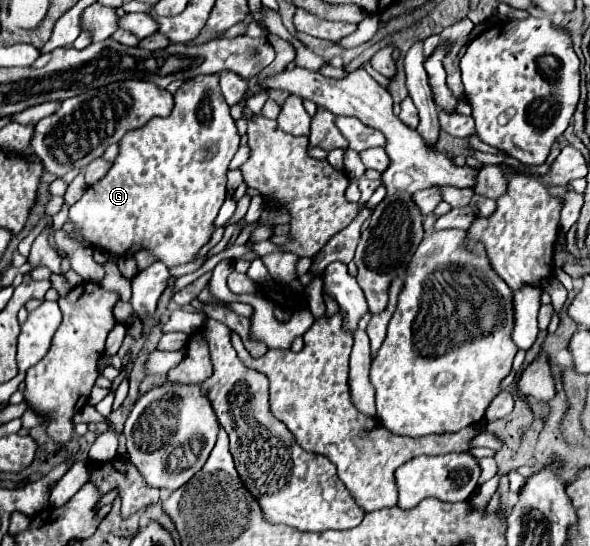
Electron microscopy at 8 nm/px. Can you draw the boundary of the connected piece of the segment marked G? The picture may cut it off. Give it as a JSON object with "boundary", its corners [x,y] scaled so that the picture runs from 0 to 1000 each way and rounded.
{"boundary":[[[342,136],[342,139],[332,139],[332,143],[312,150],[312,154],[302,161],[302,168],[295,172],[295,201],[288,205],[288,212],[281,212],[281,216],[264,212],[264,216],[258,216],[251,227],[244,227],[241,234],[217,238],[217,242],[210,245],[210,253],[200,260],[203,278],[200,278],[200,286],[197,286],[190,308],[183,311],[183,319],[180,319],[173,330],[166,330],[163,337],[149,341],[146,352],[142,352],[142,359],[139,359],[129,374],[119,377],[115,403],[122,407],[125,425],[129,425],[132,432],[139,432],[142,440],[149,440],[159,454],[176,458],[176,462],[180,462],[183,469],[190,469],[190,473],[224,473],[231,462],[247,458],[247,462],[254,462],[268,480],[278,480],[285,491],[305,487],[305,484],[315,484],[315,480],[325,480],[325,476],[332,476],[336,462],[356,443],[356,436],[359,436],[359,429],[363,429],[363,421],[366,421],[363,403],[366,403],[366,396],[369,396],[369,385],[373,385],[376,370],[383,366],[383,315],[386,315],[386,300],[390,300],[397,278],[403,275],[403,267],[407,267],[403,234],[400,234],[400,227],[397,227],[397,216],[390,212],[390,194],[383,190],[383,183],[376,179],[376,168],[369,165],[369,139],[366,139],[366,136]]]}

